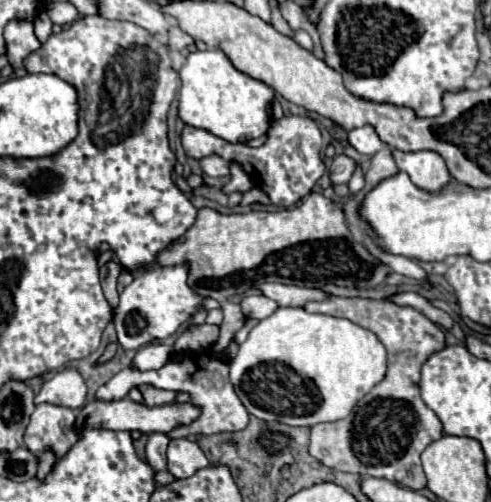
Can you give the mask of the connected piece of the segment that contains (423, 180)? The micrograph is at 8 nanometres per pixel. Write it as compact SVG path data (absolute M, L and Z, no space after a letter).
M392 150L392 158L396 160L398 168L410 176L410 180L428 192L438 192L440 186L450 182L450 172L444 164L444 158L432 150L418 150L418 152L402 152Z

